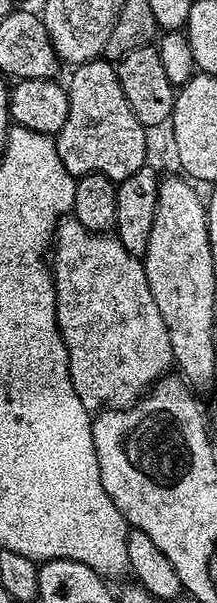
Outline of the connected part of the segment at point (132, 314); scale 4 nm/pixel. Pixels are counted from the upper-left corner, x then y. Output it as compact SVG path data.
M66 216L57 224L51 247L51 269L57 305L57 331L67 348L75 396L83 400L83 408L90 412L134 405L160 378L166 377L174 365L171 336L167 336L167 324L163 324L155 296L151 296L144 261L138 255L127 252L116 236L93 234L83 228L77 218Z

